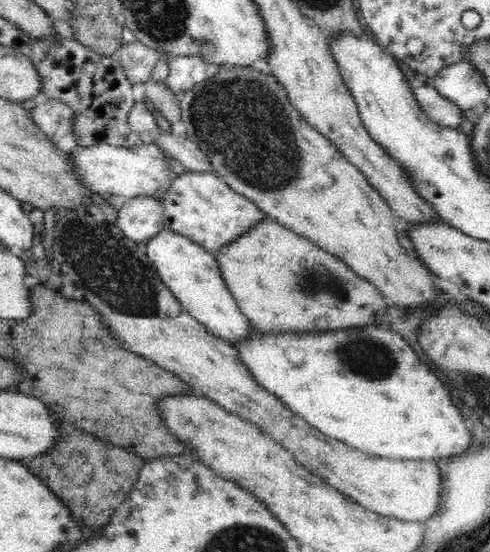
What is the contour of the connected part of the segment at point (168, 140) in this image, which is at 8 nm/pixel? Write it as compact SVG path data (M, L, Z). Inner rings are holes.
M161 132L157 139L158 147L169 157L180 161L188 172L212 171L211 160L204 150L197 146L187 135L176 135L172 132Z

